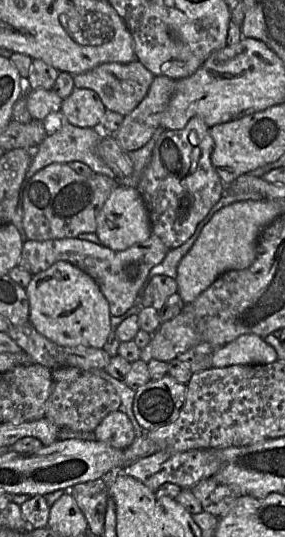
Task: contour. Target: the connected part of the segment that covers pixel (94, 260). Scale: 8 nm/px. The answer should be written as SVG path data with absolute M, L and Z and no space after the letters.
M155 234L146 241L123 251L114 251L79 238L64 238L45 241L26 240L18 261L20 268L31 275L47 270L58 261L66 261L88 274L99 286L109 304L111 316L125 314L135 303L140 304L141 288L146 283L150 270L160 264L170 249Z

